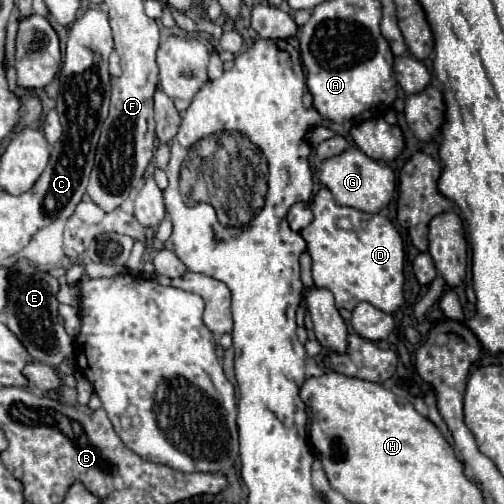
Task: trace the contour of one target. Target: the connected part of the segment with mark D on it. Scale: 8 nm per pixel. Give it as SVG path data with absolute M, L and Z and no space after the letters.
M323 187L311 201L311 211L315 215L313 223L301 231L301 237L307 243L307 251L313 259L313 281L317 287L325 287L335 295L335 305L339 309L353 311L357 303L367 301L385 313L393 313L403 303L403 241L393 223L379 213L365 213L353 207L339 207L333 201L333 195L327 187Z

